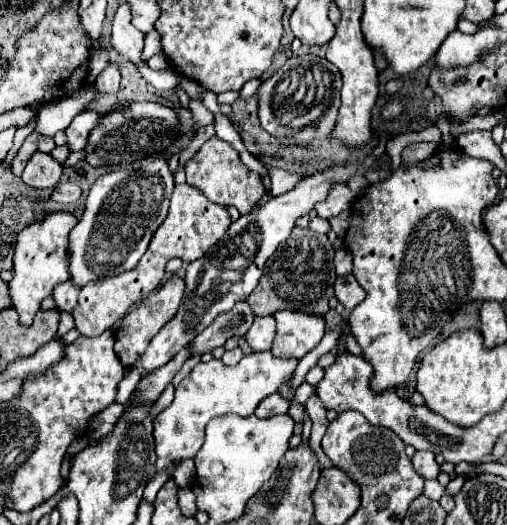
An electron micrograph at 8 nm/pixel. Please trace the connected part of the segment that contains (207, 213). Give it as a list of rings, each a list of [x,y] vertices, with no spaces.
[[[188,183],[176,185],[170,199],[168,217],[152,237],[152,243],[144,253],[144,259],[140,259],[140,263],[132,271],[104,281],[92,281],[80,291],[78,307],[72,313],[76,329],[86,337],[98,337],[100,333],[110,329],[116,321],[120,321],[126,315],[130,305],[144,299],[160,285],[164,277],[164,267],[172,257],[180,257],[184,263],[200,259],[206,253],[206,249],[216,245],[226,235],[230,223],[232,221],[226,207],[212,203],[202,191],[196,191],[196,187]]]

